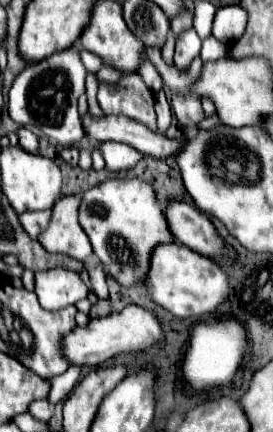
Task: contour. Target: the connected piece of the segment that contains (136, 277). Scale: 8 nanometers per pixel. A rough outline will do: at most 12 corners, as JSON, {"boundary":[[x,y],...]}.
{"boundary":[[111,178],[81,198],[79,222],[105,270],[145,282],[175,240],[153,186]]}

